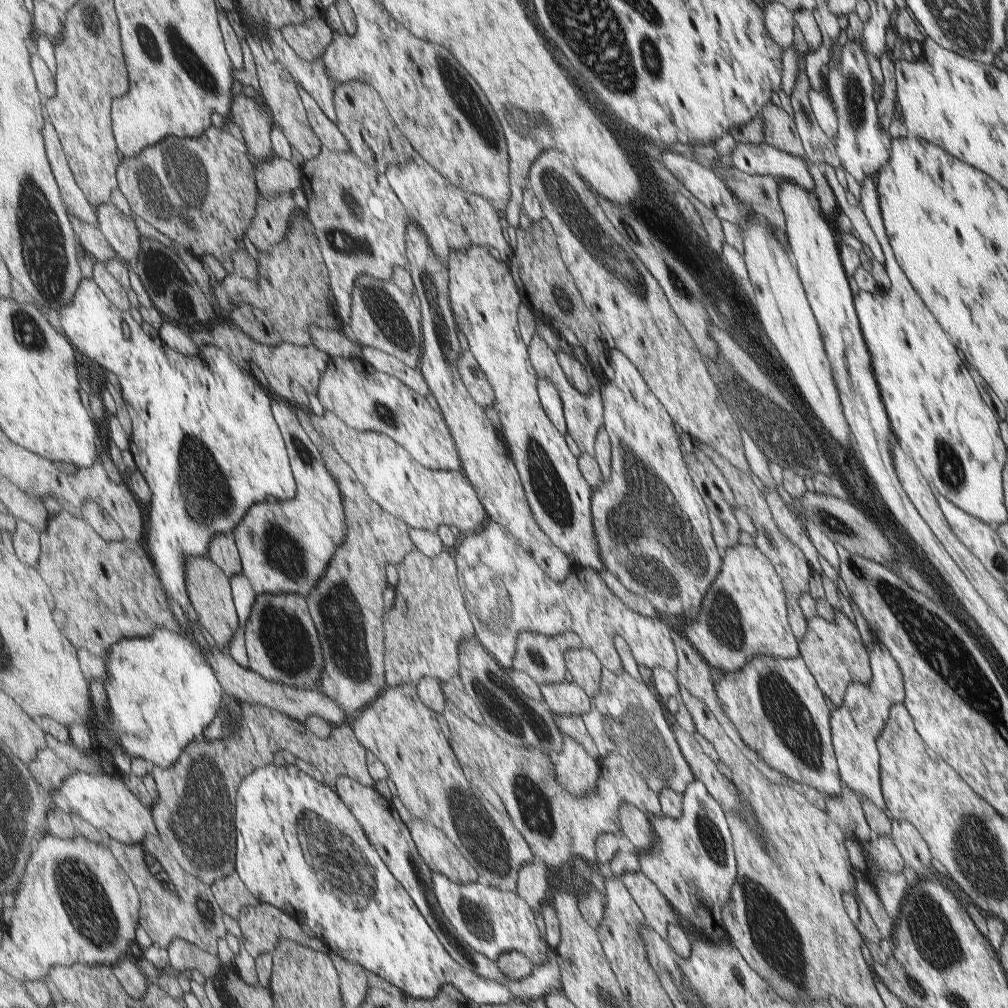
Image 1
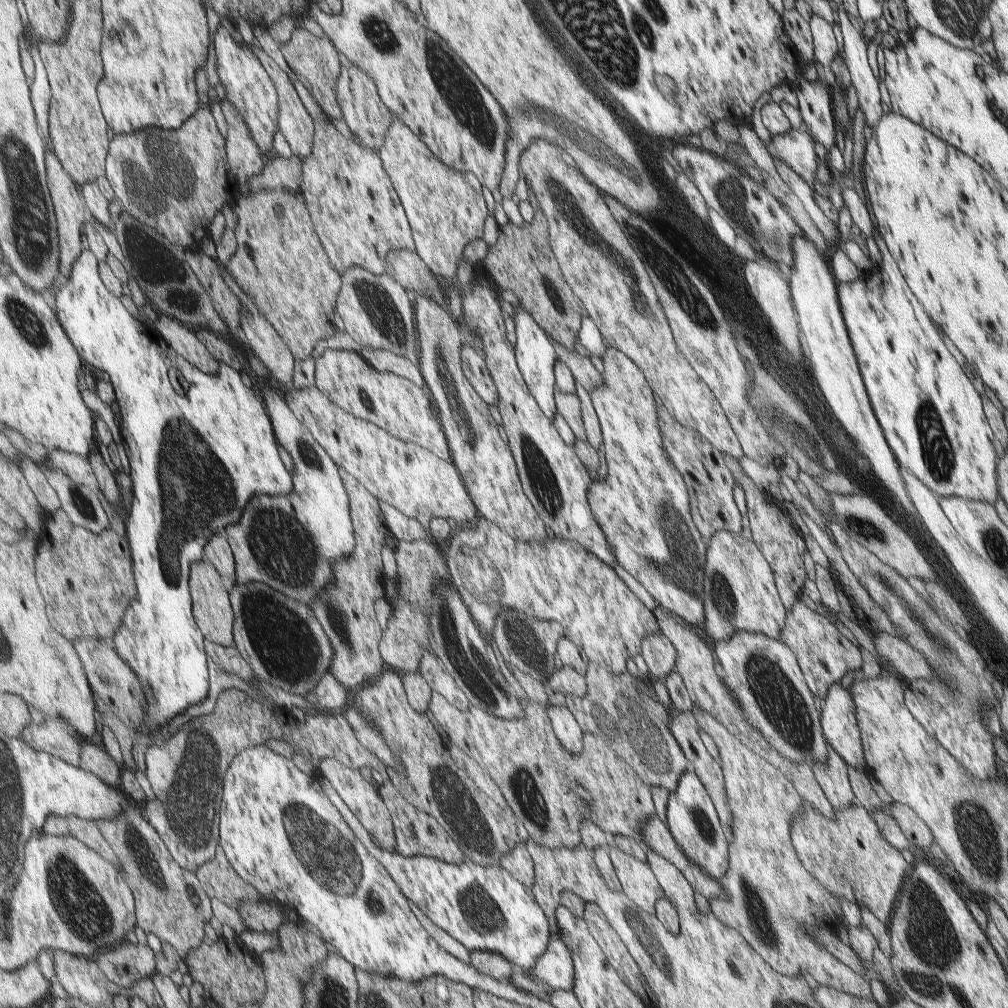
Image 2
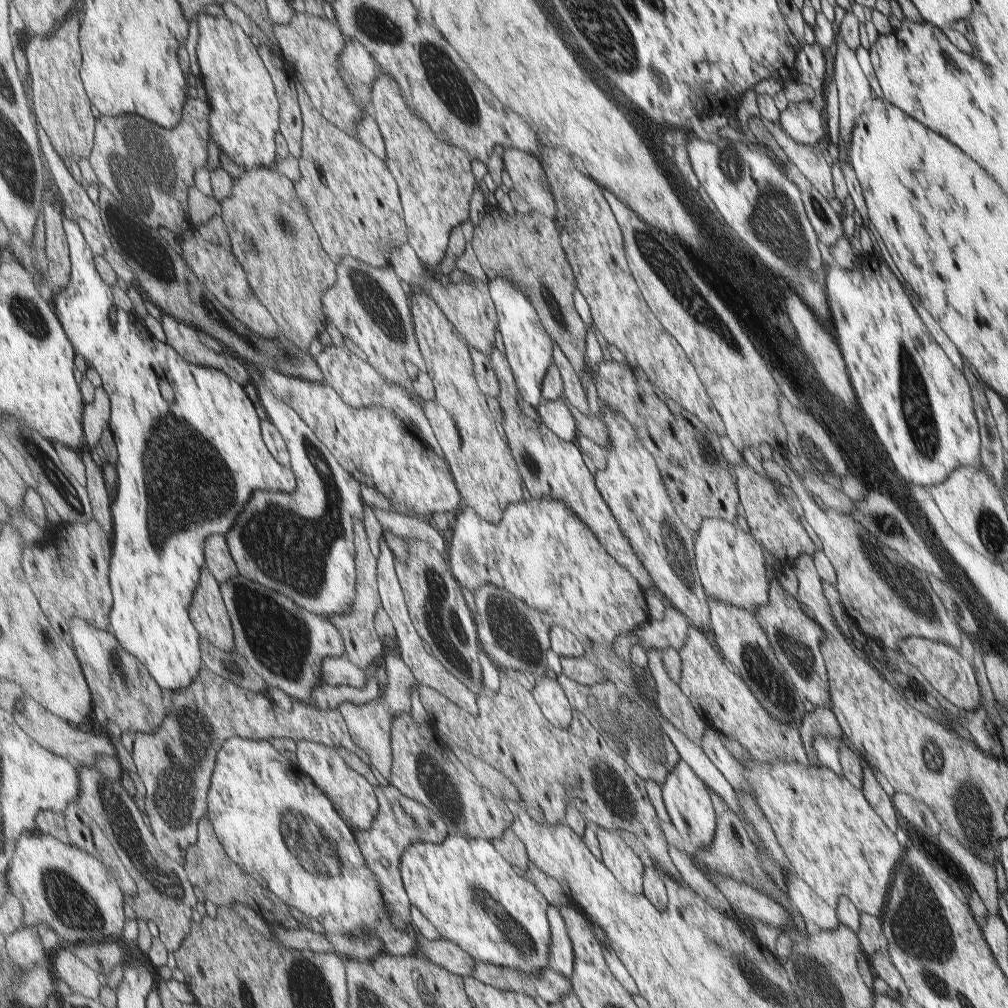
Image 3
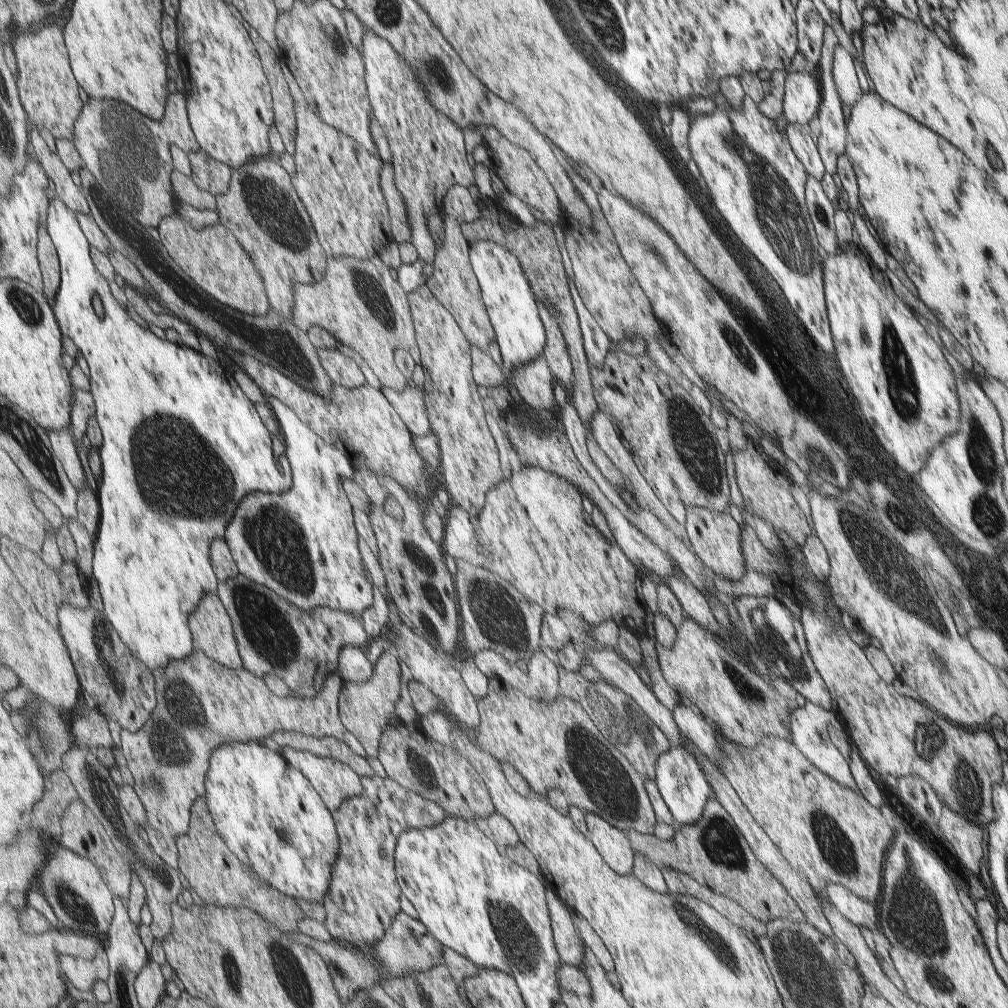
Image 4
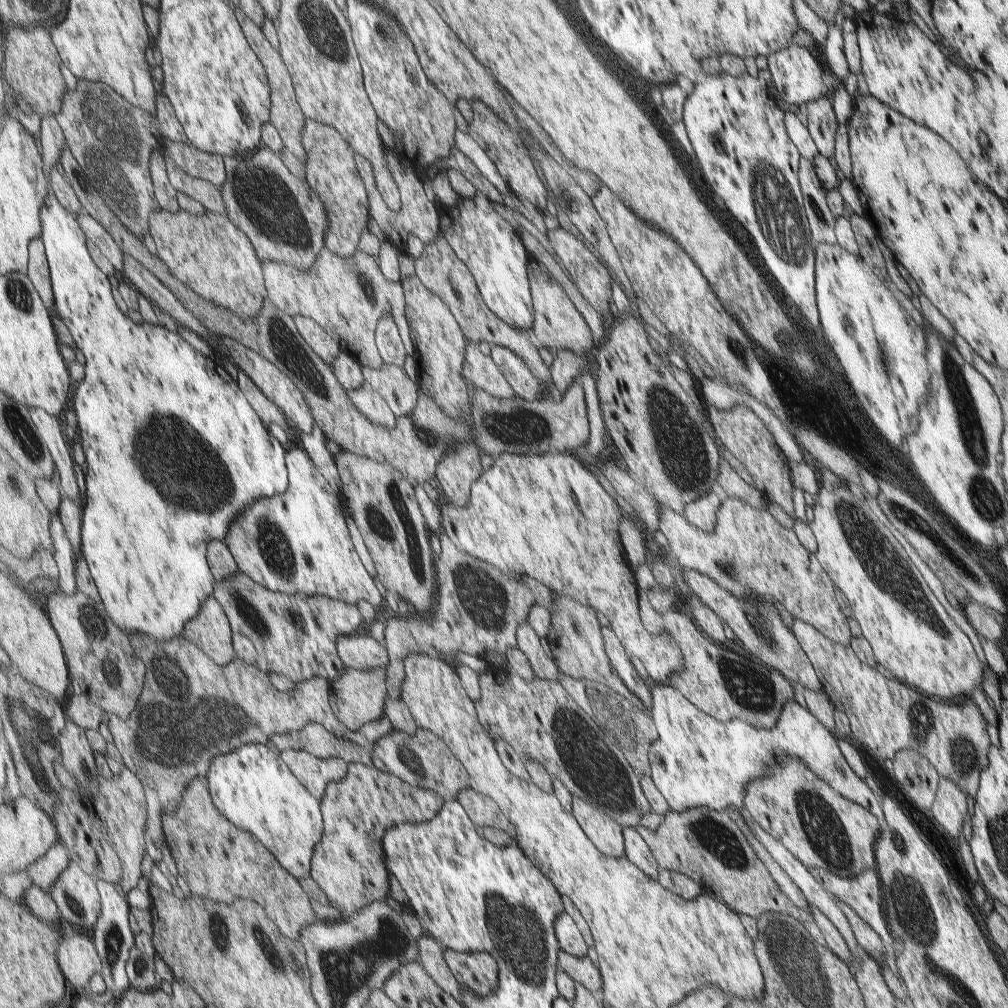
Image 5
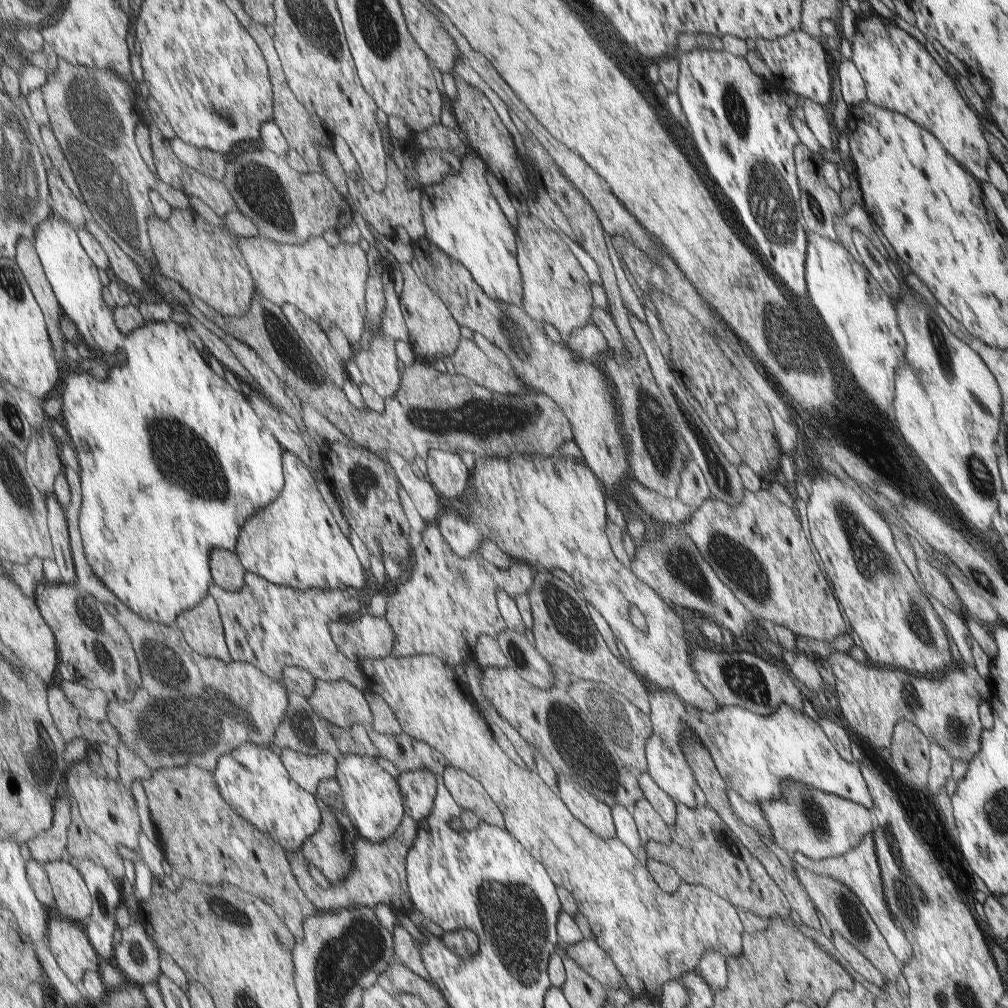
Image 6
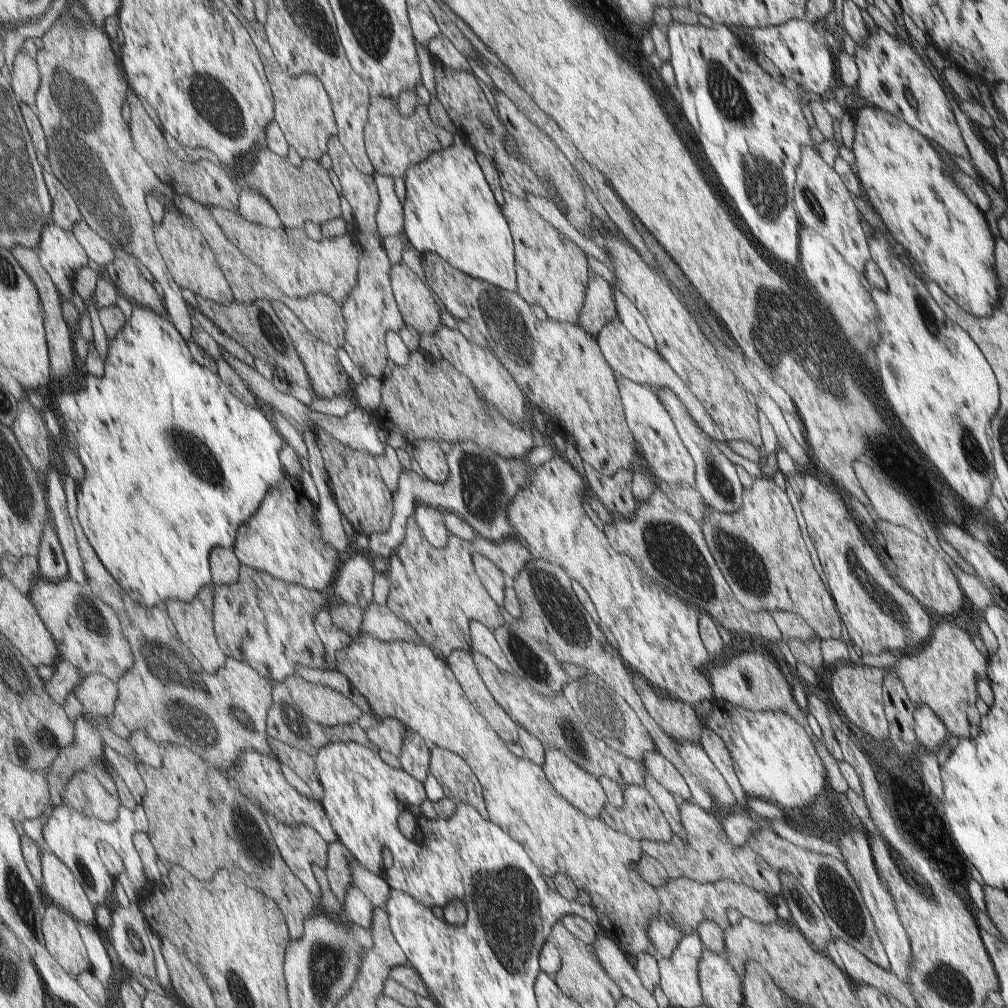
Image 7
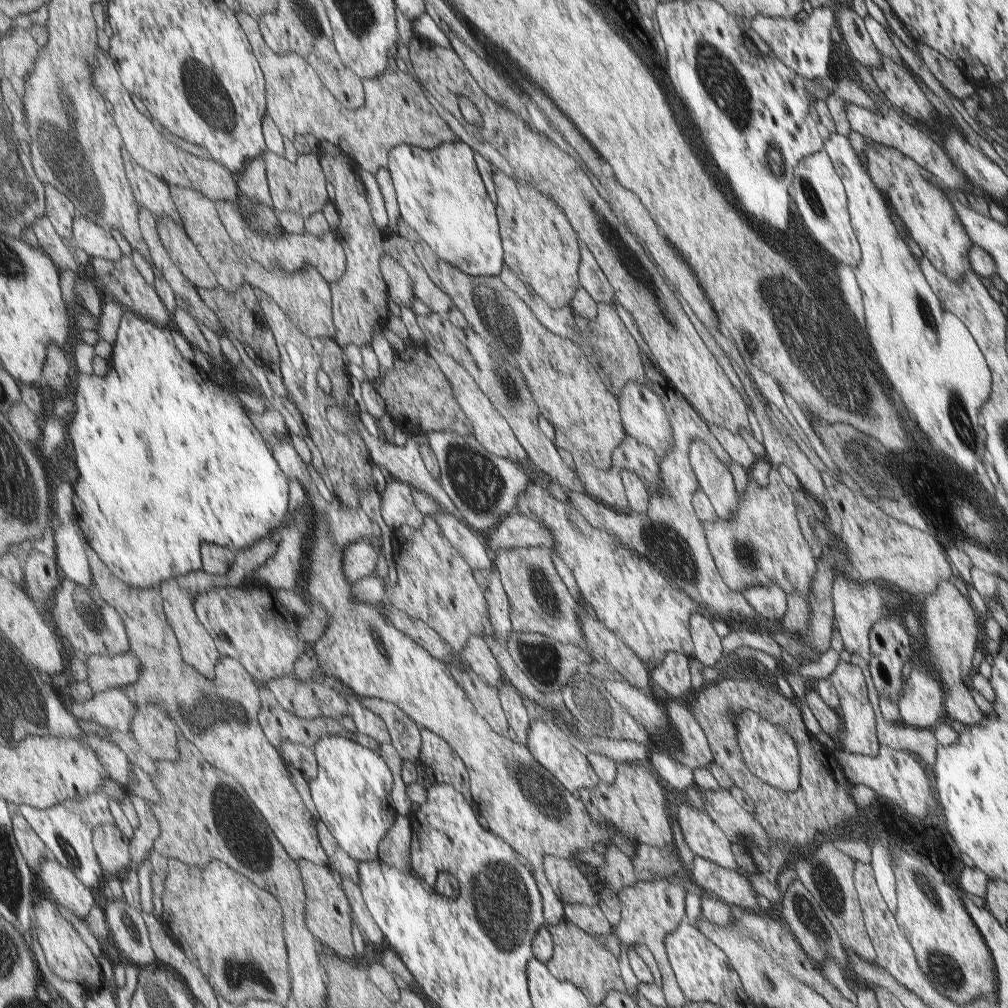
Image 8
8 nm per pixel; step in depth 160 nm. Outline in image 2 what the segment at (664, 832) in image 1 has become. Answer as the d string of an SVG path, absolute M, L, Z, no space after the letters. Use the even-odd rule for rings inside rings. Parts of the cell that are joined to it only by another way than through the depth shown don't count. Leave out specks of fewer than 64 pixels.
M689 768L678 778L675 790L668 793L665 824L687 860L712 879L720 880L724 876L728 870L728 836L720 825L707 791Z

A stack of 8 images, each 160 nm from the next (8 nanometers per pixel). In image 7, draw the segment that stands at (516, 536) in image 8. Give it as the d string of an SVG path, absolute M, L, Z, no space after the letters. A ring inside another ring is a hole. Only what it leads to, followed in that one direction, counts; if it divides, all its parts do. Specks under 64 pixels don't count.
M414 516L408 520L408 536L392 556L392 579L388 607L416 631L422 642L445 659L456 651L472 651L473 622L483 622L492 631L506 625L501 608L485 588L474 563L474 552L489 556L489 560L505 574L516 579L531 556L520 549L514 538L503 544L493 544L476 534L475 542L466 542L450 534L448 545L441 549L425 538L426 534Z

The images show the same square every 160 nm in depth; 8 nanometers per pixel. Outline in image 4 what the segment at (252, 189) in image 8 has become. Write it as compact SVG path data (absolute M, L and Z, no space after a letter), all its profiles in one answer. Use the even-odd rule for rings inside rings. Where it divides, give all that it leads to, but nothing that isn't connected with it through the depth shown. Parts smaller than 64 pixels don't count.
M177 213L175 216L163 218L157 230L160 241L168 248L169 254L202 290L220 303L241 312L249 320L269 314L271 306L264 279L236 234L223 222L197 230Z

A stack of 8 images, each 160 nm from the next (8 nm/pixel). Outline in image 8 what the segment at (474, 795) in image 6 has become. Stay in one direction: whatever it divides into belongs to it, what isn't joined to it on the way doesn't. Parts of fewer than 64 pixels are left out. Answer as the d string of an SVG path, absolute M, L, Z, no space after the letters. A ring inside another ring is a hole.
M429 729L421 730L420 764L435 781L453 785L470 803L473 802L470 772L461 755L442 736Z

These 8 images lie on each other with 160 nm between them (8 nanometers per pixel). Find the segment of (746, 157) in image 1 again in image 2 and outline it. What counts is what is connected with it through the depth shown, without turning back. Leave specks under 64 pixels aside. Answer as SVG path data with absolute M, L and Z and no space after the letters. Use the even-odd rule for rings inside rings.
M802 125L800 129L791 128L784 135L772 136L764 147L772 159L779 159L783 164L788 165L811 187L814 184L818 161L813 152L813 143L812 136Z

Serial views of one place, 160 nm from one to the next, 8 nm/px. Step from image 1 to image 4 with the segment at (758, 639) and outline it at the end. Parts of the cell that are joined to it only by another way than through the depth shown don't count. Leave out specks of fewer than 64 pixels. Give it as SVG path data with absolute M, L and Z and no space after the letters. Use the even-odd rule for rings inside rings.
M691 507L685 510L684 531L689 547L694 555L712 573L737 582L745 574L746 562L742 555L742 534L740 526L727 512L718 513L701 507Z

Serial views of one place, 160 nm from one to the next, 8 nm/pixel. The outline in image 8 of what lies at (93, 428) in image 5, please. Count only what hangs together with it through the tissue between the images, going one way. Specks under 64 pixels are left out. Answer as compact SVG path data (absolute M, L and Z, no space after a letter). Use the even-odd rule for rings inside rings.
M124 310L123 316L121 316L120 325L117 331L117 338L113 347L109 349L108 352L108 371L105 377L105 384L109 384L109 388L111 388L111 400L113 400L113 408L105 408L105 396L103 394L95 394L97 398L101 396L103 400L99 402L99 400L95 400L93 396L91 398L87 398L85 402L83 402L83 408L81 408L81 401L77 400L75 405L79 405L79 410L75 410L75 416L71 422L71 426L68 427L69 436L71 436L71 440L73 440L73 448L75 448L75 452L77 452L77 464L79 464L79 480L74 482L73 489L73 506L75 510L75 516L77 519L77 523L82 528L84 535L86 536L87 542L94 548L94 551L102 558L102 561L110 568L110 570L117 576L117 578L121 579L123 582L126 582L130 587L133 587L137 590L147 590L147 589L157 589L163 582L167 582L167 580L173 580L173 578L177 578L183 576L183 574L191 574L191 572L199 572L199 570L204 570L204 562L202 556L202 546L204 544L213 543L216 545L221 545L224 547L229 547L231 550L243 550L249 547L252 547L255 542L259 539L263 540L263 538L267 538L272 530L275 528L280 528L285 523L285 518L287 518L287 514L289 514L289 492L291 492L291 488L289 488L289 478L285 476L285 472L281 470L282 466L279 466L277 462L275 462L275 456L273 456L273 452L267 448L267 444L265 444L265 438L261 436L261 432L257 430L257 426L253 424L253 420L249 418L249 414L251 412L257 414L265 414L265 410L268 410L269 404L267 400L261 394L255 393L252 389L241 390L240 392L229 391L226 388L221 388L217 381L212 380L209 375L207 375L203 370L195 365L195 363L190 362L189 360L185 360L183 358L183 354L179 352L179 348L177 348L177 344L175 344L175 338L173 338L173 332L169 330L169 328L164 328L159 326L156 322L150 321L149 319L145 319L141 317L137 313L134 313L131 310Z

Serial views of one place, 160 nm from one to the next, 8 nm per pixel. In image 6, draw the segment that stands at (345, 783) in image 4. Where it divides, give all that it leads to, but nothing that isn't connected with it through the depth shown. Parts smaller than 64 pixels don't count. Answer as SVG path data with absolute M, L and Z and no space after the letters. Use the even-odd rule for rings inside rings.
M289 747L282 748L282 758L289 774L311 794L316 794L322 780L336 776L338 763L335 756L320 752L315 756L305 756Z

